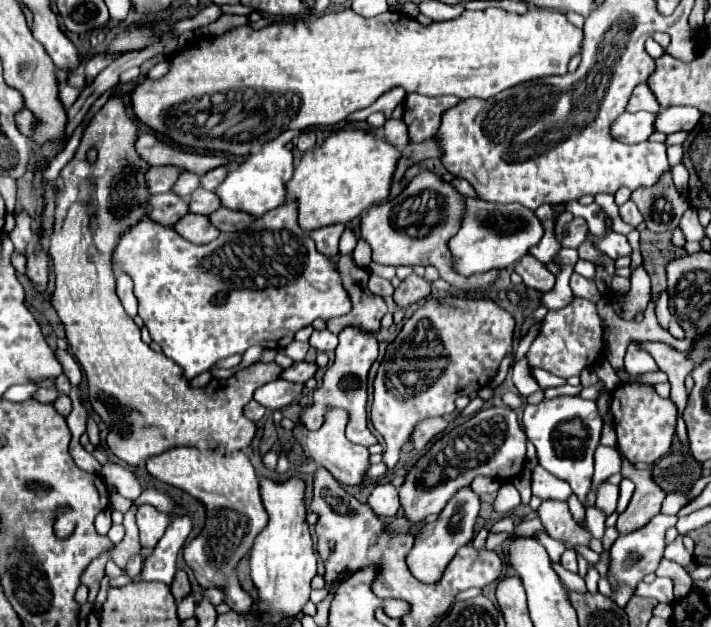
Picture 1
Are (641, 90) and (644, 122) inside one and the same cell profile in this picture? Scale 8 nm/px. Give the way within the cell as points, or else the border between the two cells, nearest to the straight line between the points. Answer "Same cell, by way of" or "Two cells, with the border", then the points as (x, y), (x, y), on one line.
Two cells, with the border (625, 111), (629, 113), (646, 111), (657, 115)

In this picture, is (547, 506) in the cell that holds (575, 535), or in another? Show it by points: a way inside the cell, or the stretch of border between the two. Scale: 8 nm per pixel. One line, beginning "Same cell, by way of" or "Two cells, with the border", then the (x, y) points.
Same cell, by way of (565, 520)

